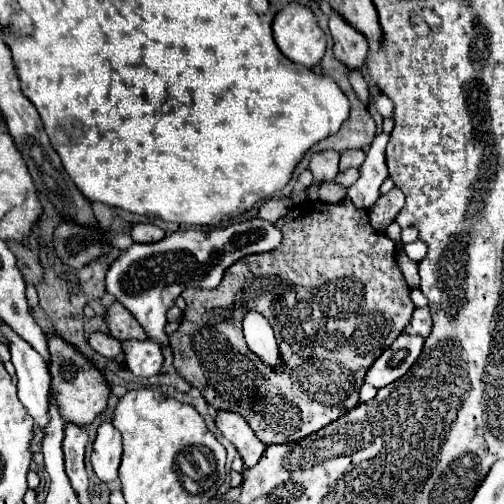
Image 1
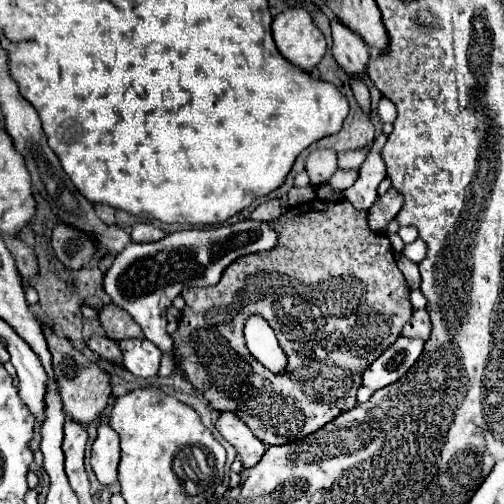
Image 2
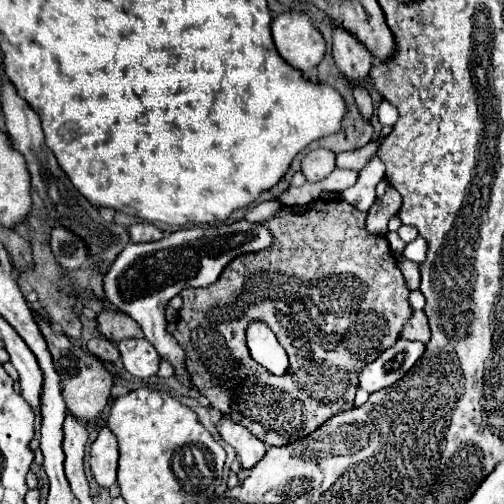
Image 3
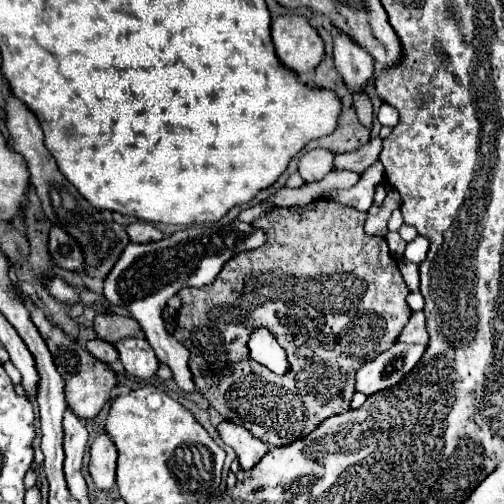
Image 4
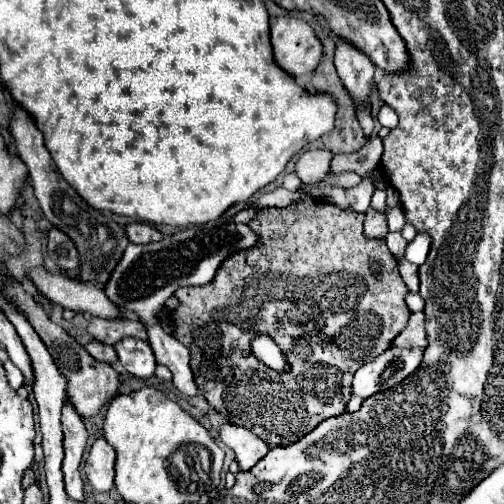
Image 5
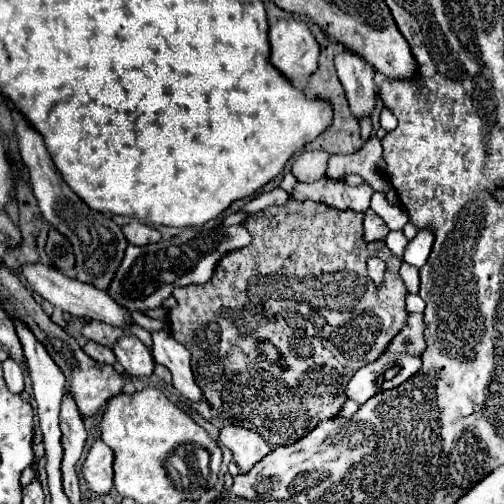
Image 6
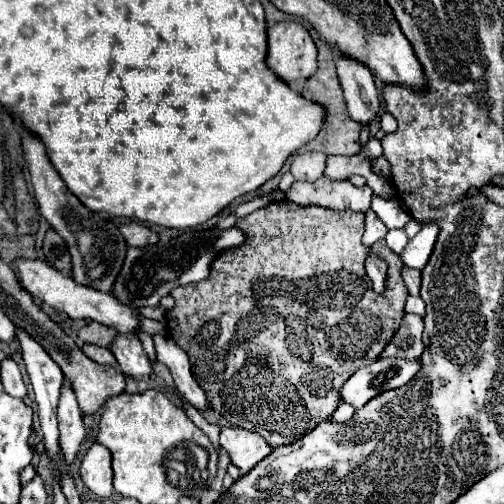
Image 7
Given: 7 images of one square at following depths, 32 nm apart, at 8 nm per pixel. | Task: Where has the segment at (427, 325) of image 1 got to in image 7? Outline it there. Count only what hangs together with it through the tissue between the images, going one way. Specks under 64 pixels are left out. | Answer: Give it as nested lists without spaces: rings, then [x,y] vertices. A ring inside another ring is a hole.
[[[404,314],[400,328],[394,332],[390,344],[386,344],[380,358],[402,356],[404,360],[418,360],[422,350],[424,350],[422,330],[424,330],[424,322],[420,316]]]

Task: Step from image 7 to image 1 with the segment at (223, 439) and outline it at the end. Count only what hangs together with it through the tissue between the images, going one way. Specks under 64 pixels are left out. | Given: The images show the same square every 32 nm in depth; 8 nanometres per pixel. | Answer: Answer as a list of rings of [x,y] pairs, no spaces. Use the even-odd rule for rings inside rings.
[[[218,412],[216,428],[222,432],[222,436],[228,442],[232,442],[236,446],[236,450],[240,452],[240,456],[244,460],[244,466],[250,468],[262,458],[266,444],[262,444],[254,436],[252,428],[248,426],[248,422],[242,416],[238,416],[234,412]]]

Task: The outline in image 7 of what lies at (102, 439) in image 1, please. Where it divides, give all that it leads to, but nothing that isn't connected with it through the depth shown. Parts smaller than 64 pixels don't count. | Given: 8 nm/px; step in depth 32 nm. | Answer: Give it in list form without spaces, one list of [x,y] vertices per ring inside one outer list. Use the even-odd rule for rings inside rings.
[[[92,444],[80,464],[80,478],[98,498],[110,498],[114,492],[110,460],[112,458],[104,446]]]

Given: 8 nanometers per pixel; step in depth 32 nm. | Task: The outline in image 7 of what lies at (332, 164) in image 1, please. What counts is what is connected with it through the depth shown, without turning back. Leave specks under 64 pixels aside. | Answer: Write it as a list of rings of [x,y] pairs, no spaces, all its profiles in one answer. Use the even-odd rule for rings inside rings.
[[[304,152],[304,154],[296,154],[294,160],[292,160],[292,176],[296,180],[306,180],[306,182],[312,182],[312,180],[318,180],[322,174],[324,174],[324,168],[326,168],[326,154],[322,152]]]

